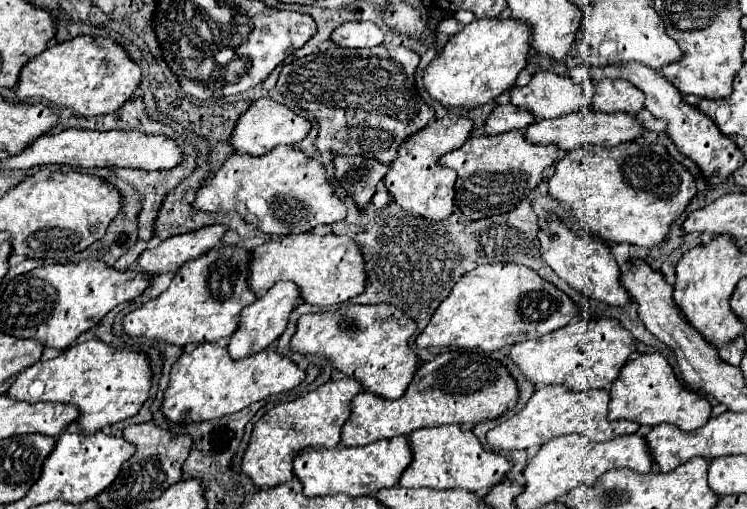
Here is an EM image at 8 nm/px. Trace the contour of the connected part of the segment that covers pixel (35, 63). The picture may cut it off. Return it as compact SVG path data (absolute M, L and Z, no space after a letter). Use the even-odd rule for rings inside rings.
M77 36L47 48L35 56L17 82L19 100L45 100L55 106L73 108L83 118L111 114L119 110L141 82L141 68L129 58L127 50L111 38Z

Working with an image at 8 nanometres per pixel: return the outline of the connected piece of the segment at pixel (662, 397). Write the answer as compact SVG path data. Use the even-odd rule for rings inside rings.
M641 354L635 360L629 360L621 368L621 374L611 388L609 420L623 418L643 426L657 426L669 422L679 426L681 430L695 430L701 428L709 420L709 416L711 416L711 402L705 396L687 390L677 380L667 358L661 354Z

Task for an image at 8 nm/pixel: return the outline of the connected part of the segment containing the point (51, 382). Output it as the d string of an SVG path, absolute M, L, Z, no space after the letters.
M91 338L71 346L53 360L33 364L19 374L7 394L25 402L73 402L81 410L77 418L81 432L95 434L103 426L135 416L149 398L151 378L153 372L147 354L115 350L107 342Z

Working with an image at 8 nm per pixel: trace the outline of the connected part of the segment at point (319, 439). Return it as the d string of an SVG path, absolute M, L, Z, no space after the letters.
M341 378L327 382L293 402L273 406L253 428L249 448L241 464L245 474L251 476L253 484L259 488L273 488L289 482L293 478L293 460L301 450L309 446L335 448L339 444L341 428L351 414L351 400L361 390L359 380Z

